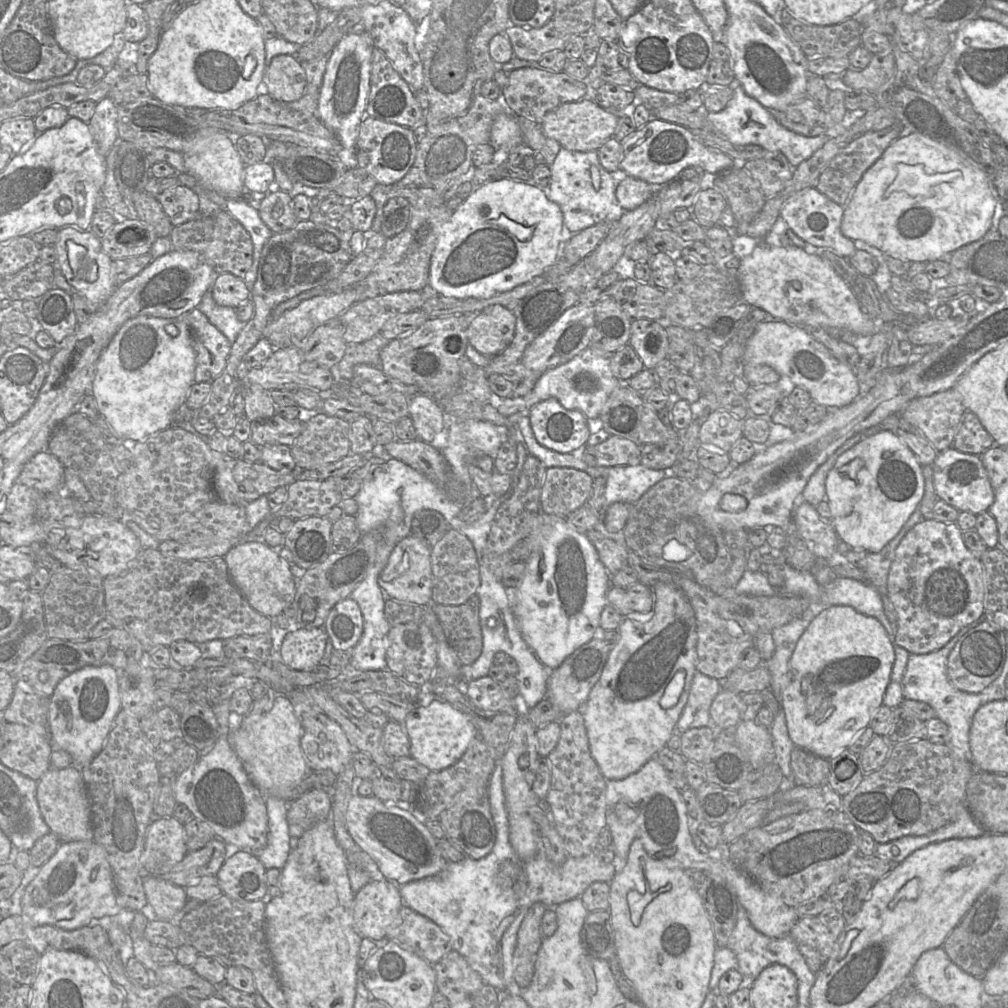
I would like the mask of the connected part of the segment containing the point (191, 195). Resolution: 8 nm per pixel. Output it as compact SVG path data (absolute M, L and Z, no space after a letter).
M180 183L162 191L157 200L173 226L188 222L200 214L199 194Z

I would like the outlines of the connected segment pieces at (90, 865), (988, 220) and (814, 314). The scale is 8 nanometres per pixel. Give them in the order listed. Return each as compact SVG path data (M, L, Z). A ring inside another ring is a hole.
M92 841L61 842L55 854L26 886L21 915L35 924L74 930L124 909L116 899L113 870L102 846Z
M906 133L863 174L844 207L841 232L895 258L931 262L982 238L992 225L996 204L991 178L967 157L922 134Z
M762 240L751 254L741 259L737 278L741 289L741 299L744 302L791 325L846 329L859 337L871 336L876 331L878 321L862 310L850 287L831 264L817 255L807 253L804 248L794 245L773 247Z

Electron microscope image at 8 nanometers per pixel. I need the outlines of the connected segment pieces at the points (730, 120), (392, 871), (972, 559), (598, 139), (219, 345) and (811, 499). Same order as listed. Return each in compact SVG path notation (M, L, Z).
M738 83L733 85L733 97L726 108L720 112L706 112L703 109L703 112L715 131L735 146L755 144L769 151L781 152L794 168L829 141L829 137L825 134L807 137L788 130L776 121L770 110L747 95Z
M355 793L349 801L346 811L347 830L353 841L376 863L381 876L398 886L436 876L446 868L448 863L452 863L447 862L441 855L437 839L433 837L427 827L411 813L410 809L403 807L403 803L388 804L373 795L363 797Z
M922 519L913 526L897 546L887 579L887 595L897 615L897 631L893 646L904 648L909 654L928 654L943 648L964 626L976 621L984 613L984 570L979 558L974 556L964 545L962 531L956 523L944 523L933 519Z
M581 99L567 102L549 111L543 117L543 133L556 140L562 148L570 151L597 151L608 139L614 136L619 117L600 107L594 100Z
M198 308L192 309L182 317L168 319L183 319L191 331L193 347L196 354L195 382L212 382L224 370L232 344L221 331L209 322L206 315Z
M871 432L864 434L858 433L848 439L841 447L839 447L827 460L823 463L809 478L802 494L801 500L816 507L826 498L826 478L830 470L835 465L837 459L847 450L852 448L856 443L871 436Z

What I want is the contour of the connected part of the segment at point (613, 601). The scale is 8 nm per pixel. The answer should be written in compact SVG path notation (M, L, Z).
M641 582L627 587L611 586L607 602L622 616L632 612L647 613L653 607L653 591Z

